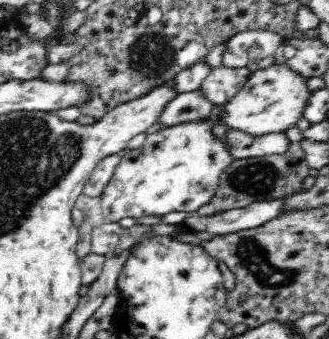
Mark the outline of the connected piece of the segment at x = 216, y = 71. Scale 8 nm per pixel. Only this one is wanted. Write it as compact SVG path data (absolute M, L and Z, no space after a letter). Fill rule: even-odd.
M225 65L213 67L200 89L213 104L229 102L249 80L251 72L247 67L229 68Z

